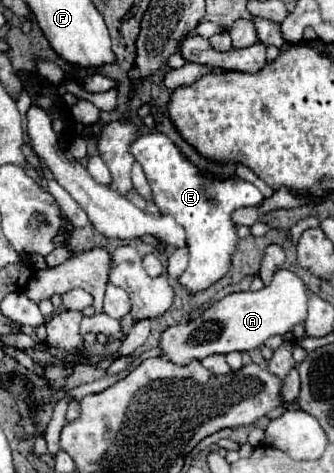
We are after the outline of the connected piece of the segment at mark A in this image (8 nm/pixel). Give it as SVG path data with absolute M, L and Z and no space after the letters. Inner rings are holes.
M276 270L268 286L258 292L236 292L224 296L212 304L200 318L190 320L182 326L170 326L160 338L160 348L166 358L176 364L188 364L190 360L202 360L210 354L228 354L234 350L254 350L264 344L266 338L280 334L284 336L296 324L306 320L308 286L290 270Z

